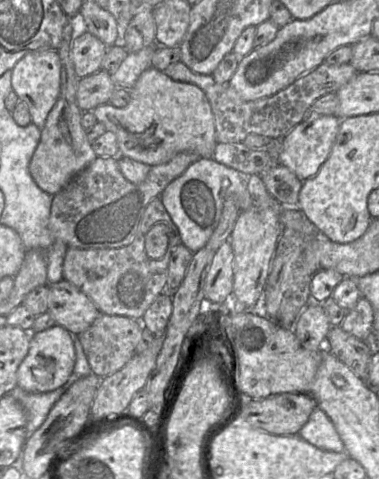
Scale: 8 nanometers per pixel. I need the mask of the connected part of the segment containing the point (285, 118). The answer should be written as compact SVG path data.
M182 61L171 64L164 72L174 81L197 85L205 93L214 115L218 143L240 143L250 133L271 139L282 139L307 117L310 107L318 98L328 93L336 93L358 73L349 63L340 65L322 63L272 96L245 101L228 83L220 84L212 75L196 73Z

